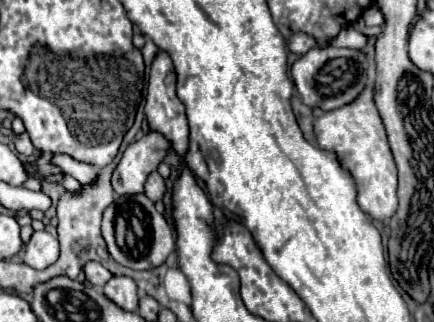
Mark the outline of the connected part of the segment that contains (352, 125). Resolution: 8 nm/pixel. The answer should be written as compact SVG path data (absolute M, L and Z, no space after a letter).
M366 86L356 100L352 100L350 104L342 106L342 108L336 108L336 110L330 110L330 112L324 112L316 122L314 122L314 134L316 134L316 144L322 148L322 150L332 150L336 156L338 156L338 162L340 166L352 174L354 182L356 182L356 190L358 190L358 204L360 208L370 214L372 218L376 220L386 220L390 218L396 208L398 208L398 198L396 198L396 188L398 188L398 176L396 176L396 164L394 164L394 158L392 158L392 152L388 148L388 140L386 140L386 132L384 132L384 126L382 126L382 120L380 120L380 114L376 112L376 106L374 106L374 100L372 100L374 92L370 86Z

